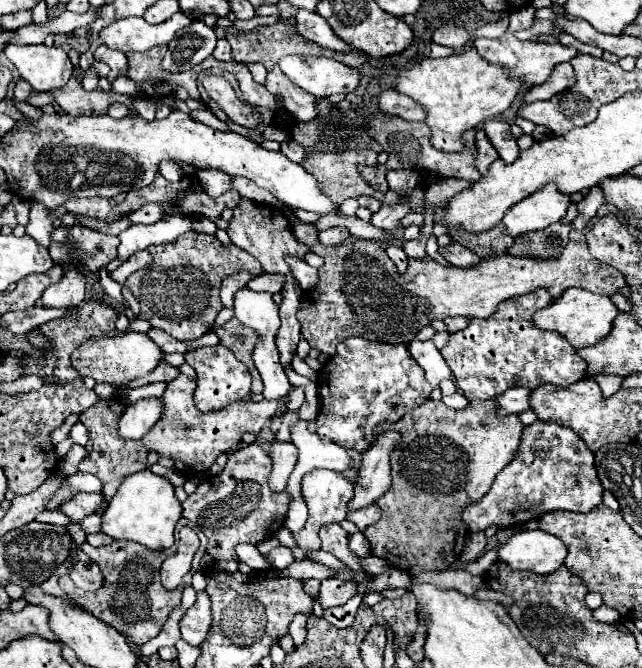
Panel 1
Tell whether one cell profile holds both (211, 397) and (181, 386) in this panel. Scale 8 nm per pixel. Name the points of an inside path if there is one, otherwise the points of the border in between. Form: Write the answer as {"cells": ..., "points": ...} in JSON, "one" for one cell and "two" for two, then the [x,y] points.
{"cells":"two","points":[[196,379],[197,387],[193,394],[193,400],[196,407],[204,413],[210,414],[221,411],[232,403],[244,400]]}

